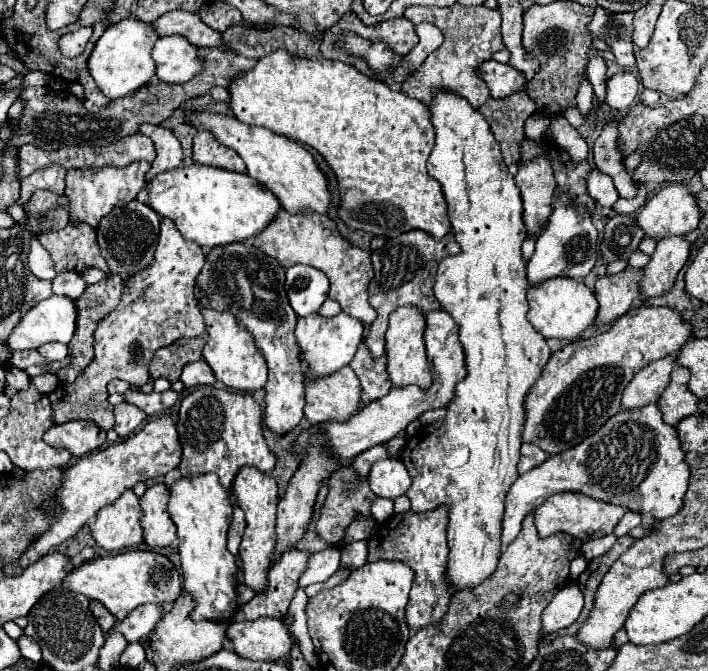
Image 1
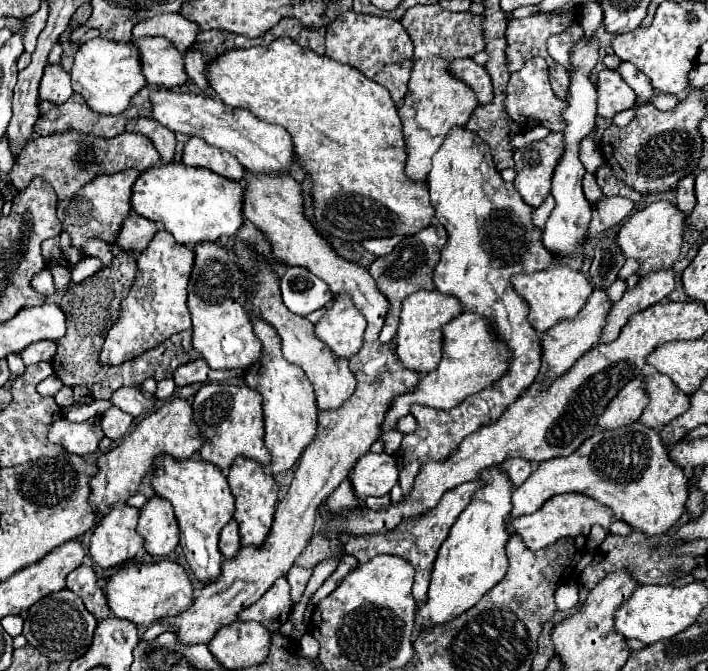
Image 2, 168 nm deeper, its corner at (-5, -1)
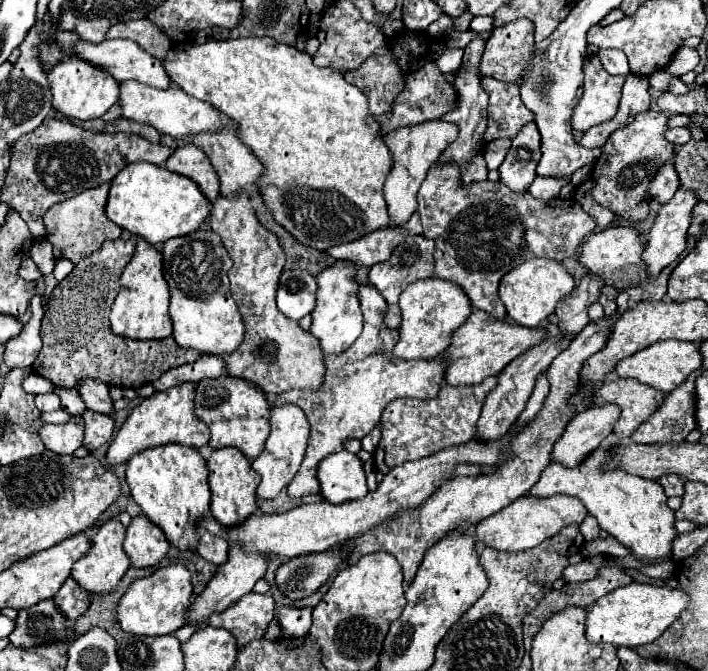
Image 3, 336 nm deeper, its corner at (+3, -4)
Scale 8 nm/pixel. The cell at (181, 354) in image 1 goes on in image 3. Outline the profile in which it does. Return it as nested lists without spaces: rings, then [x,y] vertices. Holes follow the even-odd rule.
[[[135,239],[105,241],[93,255],[75,263],[73,271],[57,283],[45,299],[45,315],[41,323],[43,347],[37,355],[33,371],[49,379],[55,387],[71,389],[83,377],[99,379],[117,387],[141,387],[153,383],[167,369],[195,361],[197,351],[185,351],[173,343],[173,337],[159,341],[135,341],[119,337],[111,331],[109,309],[119,291],[119,277],[135,253]]]

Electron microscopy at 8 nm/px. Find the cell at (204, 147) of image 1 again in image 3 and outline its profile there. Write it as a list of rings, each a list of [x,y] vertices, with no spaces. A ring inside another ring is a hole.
[[[179,145],[177,151],[167,159],[165,169],[177,175],[185,175],[191,181],[197,183],[197,187],[201,189],[201,193],[211,199],[211,203],[217,199],[219,195],[219,179],[215,169],[209,165],[207,155],[197,149],[195,145]]]

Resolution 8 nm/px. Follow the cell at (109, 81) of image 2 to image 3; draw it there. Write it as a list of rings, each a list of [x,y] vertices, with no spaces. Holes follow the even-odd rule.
[[[65,59],[47,73],[49,89],[53,91],[53,109],[69,119],[89,121],[101,117],[119,99],[119,83],[105,71],[89,65],[81,59]]]

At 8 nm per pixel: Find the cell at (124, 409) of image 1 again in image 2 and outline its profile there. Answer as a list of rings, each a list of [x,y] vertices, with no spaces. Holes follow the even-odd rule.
[[[109,408],[103,416],[101,416],[101,426],[105,436],[109,436],[111,440],[119,440],[125,436],[125,432],[131,428],[133,424],[133,416],[129,416],[127,412],[121,412],[121,408]]]

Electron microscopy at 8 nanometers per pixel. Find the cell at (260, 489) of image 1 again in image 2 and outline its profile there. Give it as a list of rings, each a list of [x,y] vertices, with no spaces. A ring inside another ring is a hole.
[[[237,458],[227,474],[229,488],[235,496],[235,520],[239,522],[239,534],[241,534],[241,546],[253,546],[261,548],[265,544],[265,536],[269,536],[269,528],[273,526],[273,512],[277,510],[277,494],[279,486],[271,474],[263,470],[263,466],[255,460]]]

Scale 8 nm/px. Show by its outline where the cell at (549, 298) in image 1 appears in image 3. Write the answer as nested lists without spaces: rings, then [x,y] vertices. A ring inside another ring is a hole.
[[[529,259],[517,267],[513,267],[513,271],[509,271],[501,283],[499,283],[499,297],[507,309],[507,317],[511,321],[515,321],[517,325],[523,327],[539,327],[543,321],[547,321],[549,315],[555,313],[557,303],[569,295],[573,291],[575,283],[573,277],[567,273],[567,269],[557,263],[557,261],[549,261],[549,259]]]

